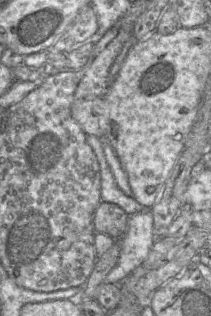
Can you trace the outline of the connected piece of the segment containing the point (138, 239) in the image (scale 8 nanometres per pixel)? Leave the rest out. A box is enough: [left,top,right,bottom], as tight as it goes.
[104,209,155,284]

